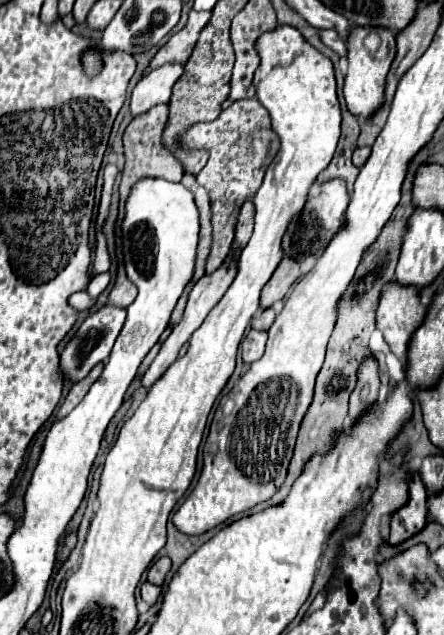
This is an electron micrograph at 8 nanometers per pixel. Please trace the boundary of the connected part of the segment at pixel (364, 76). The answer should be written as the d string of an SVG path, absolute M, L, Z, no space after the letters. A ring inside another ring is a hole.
M354 27L346 39L346 45L348 45L348 61L350 61L346 83L344 83L346 107L354 117L364 117L370 121L386 103L386 95L384 95L386 75L396 57L396 39L392 33L388 35L388 31L384 29ZM380 39L382 39L382 47L374 47L374 45L380 45Z

